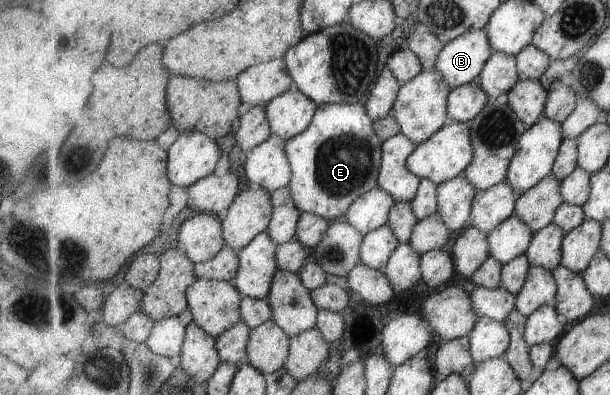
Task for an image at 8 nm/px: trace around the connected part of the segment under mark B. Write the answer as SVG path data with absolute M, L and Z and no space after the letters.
M485 29L468 30L442 48L436 69L440 70L452 89L480 77L486 62L495 54Z

